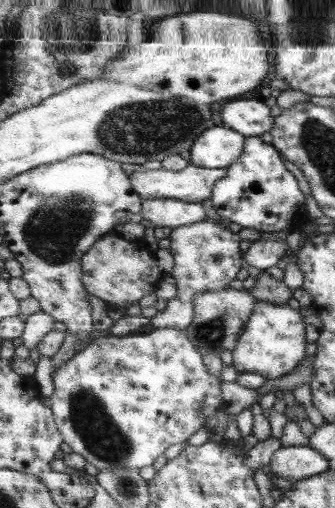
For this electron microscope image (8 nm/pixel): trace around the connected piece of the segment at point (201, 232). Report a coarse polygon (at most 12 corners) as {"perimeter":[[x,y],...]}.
{"perimeter":[[235,227],[175,228],[170,275],[180,295],[150,321],[186,330],[202,291],[226,290],[243,269]]}

